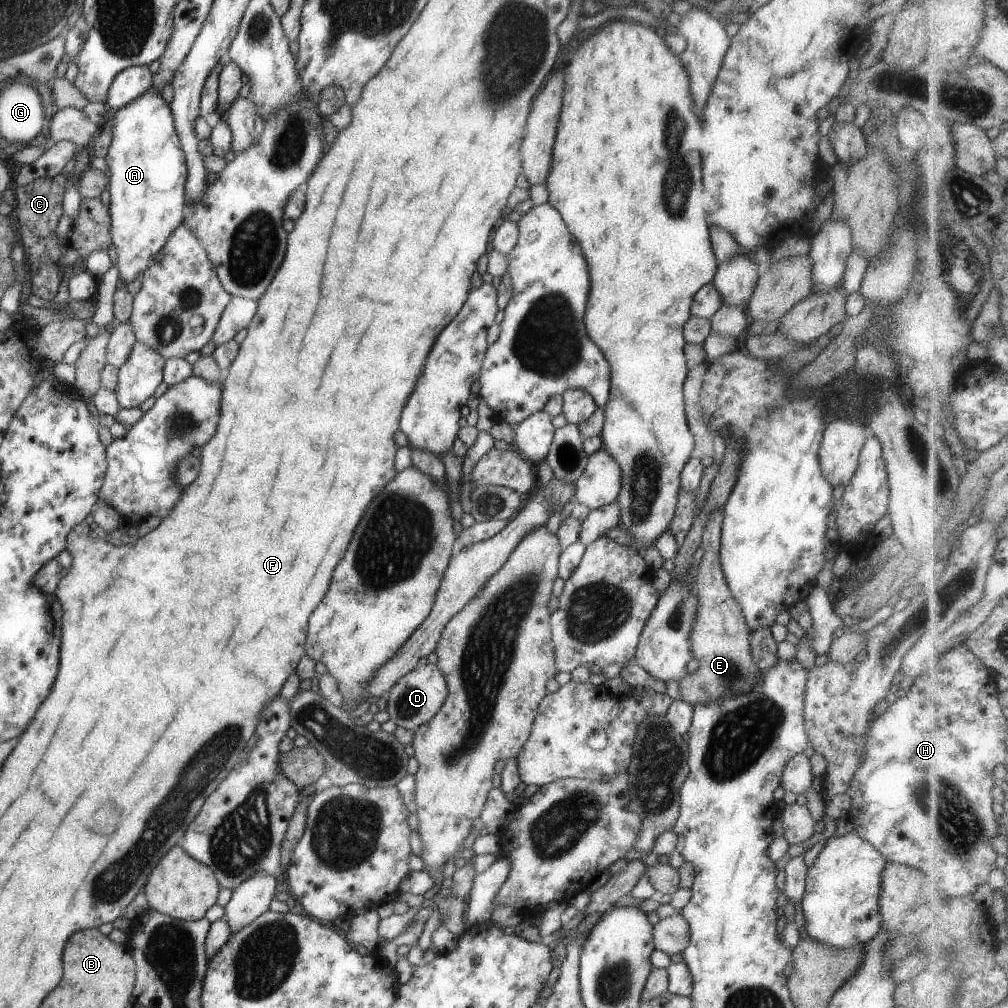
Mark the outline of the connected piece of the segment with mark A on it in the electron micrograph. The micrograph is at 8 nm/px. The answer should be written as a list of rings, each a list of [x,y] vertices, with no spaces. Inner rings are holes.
[[[151,86],[141,94],[137,96],[135,100],[131,100],[129,104],[125,104],[123,108],[119,108],[113,116],[113,128],[111,128],[112,138],[107,151],[104,156],[105,162],[108,166],[108,187],[106,188],[110,194],[110,202],[108,207],[108,213],[110,216],[110,244],[115,251],[115,266],[117,266],[118,278],[127,285],[132,280],[135,280],[139,274],[141,274],[149,265],[153,255],[163,248],[167,238],[171,236],[171,232],[179,226],[179,222],[182,222],[183,215],[185,213],[184,202],[184,184],[186,181],[186,162],[184,158],[184,152],[181,150],[177,134],[175,134],[175,128],[173,126],[173,118],[171,116],[169,104],[167,104],[161,93],[155,92]]]

